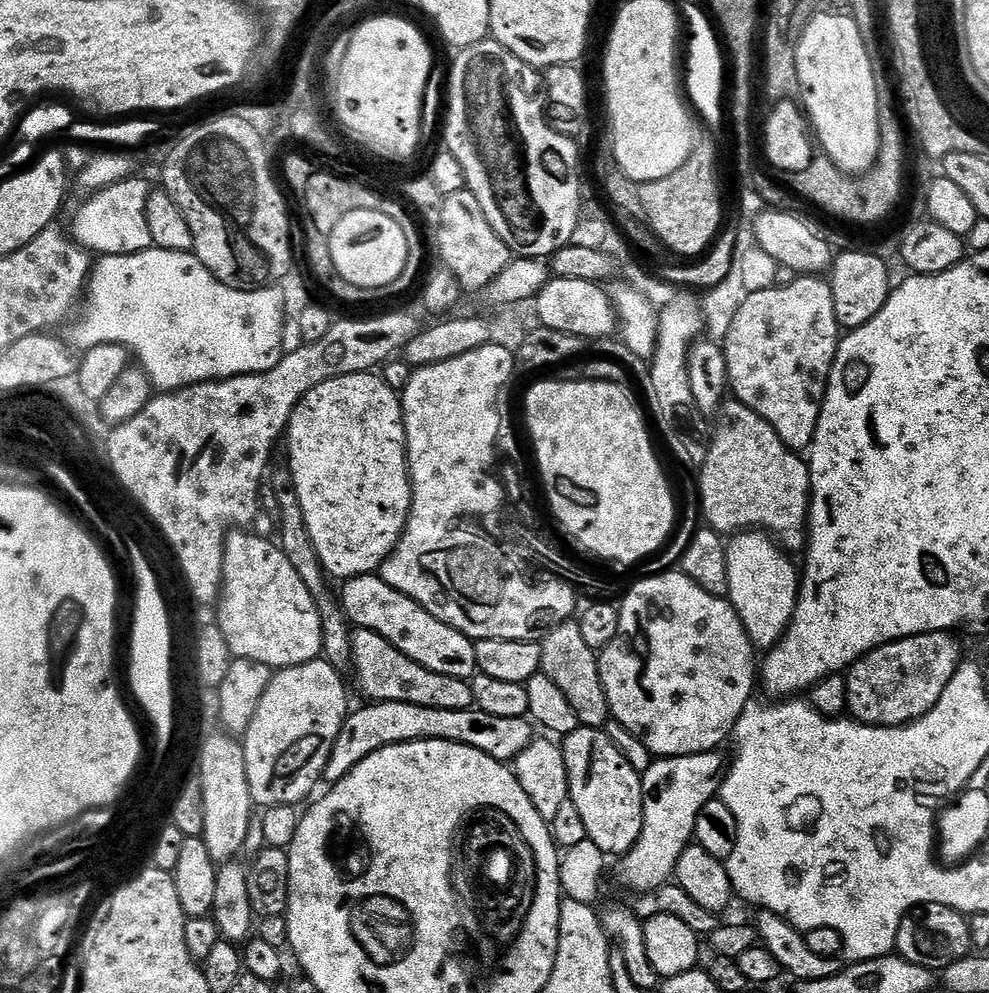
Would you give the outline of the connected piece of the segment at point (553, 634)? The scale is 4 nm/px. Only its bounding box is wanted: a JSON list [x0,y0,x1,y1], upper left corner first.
[539,619,610,728]

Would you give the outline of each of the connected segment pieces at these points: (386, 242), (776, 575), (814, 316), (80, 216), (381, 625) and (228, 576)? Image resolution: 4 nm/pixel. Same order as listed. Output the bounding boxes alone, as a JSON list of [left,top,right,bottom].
[[328,210,406,289],[726,530,800,650],[722,275,842,450],[68,176,153,256],[338,576,477,681],[215,530,323,670]]

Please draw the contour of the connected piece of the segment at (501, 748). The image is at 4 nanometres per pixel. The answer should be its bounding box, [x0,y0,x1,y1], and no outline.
[322,702,534,786]

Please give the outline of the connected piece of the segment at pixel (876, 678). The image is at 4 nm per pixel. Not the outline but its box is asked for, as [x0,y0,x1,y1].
[847,632,961,728]

